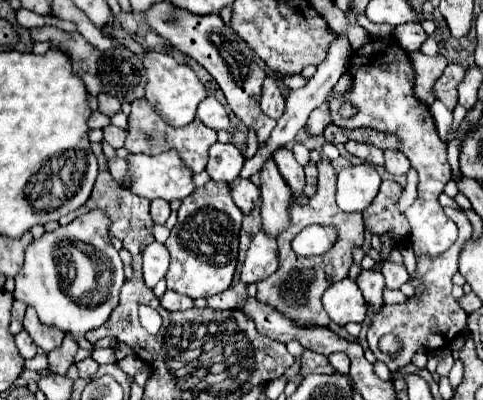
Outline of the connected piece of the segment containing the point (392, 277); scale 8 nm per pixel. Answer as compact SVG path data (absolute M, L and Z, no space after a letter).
M384 262L382 266L382 274L386 278L386 286L398 290L404 282L410 280L410 274L406 270L404 264L396 264L396 262Z

